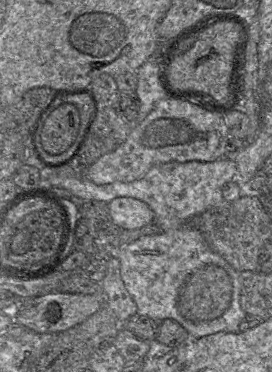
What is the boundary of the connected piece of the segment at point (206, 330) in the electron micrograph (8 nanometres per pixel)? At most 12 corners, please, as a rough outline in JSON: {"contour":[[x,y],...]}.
{"contour":[[168,162],[81,201],[144,201],[162,232],[113,248],[137,313],[190,339],[239,332],[243,275],[185,221],[225,200],[236,162]]}

